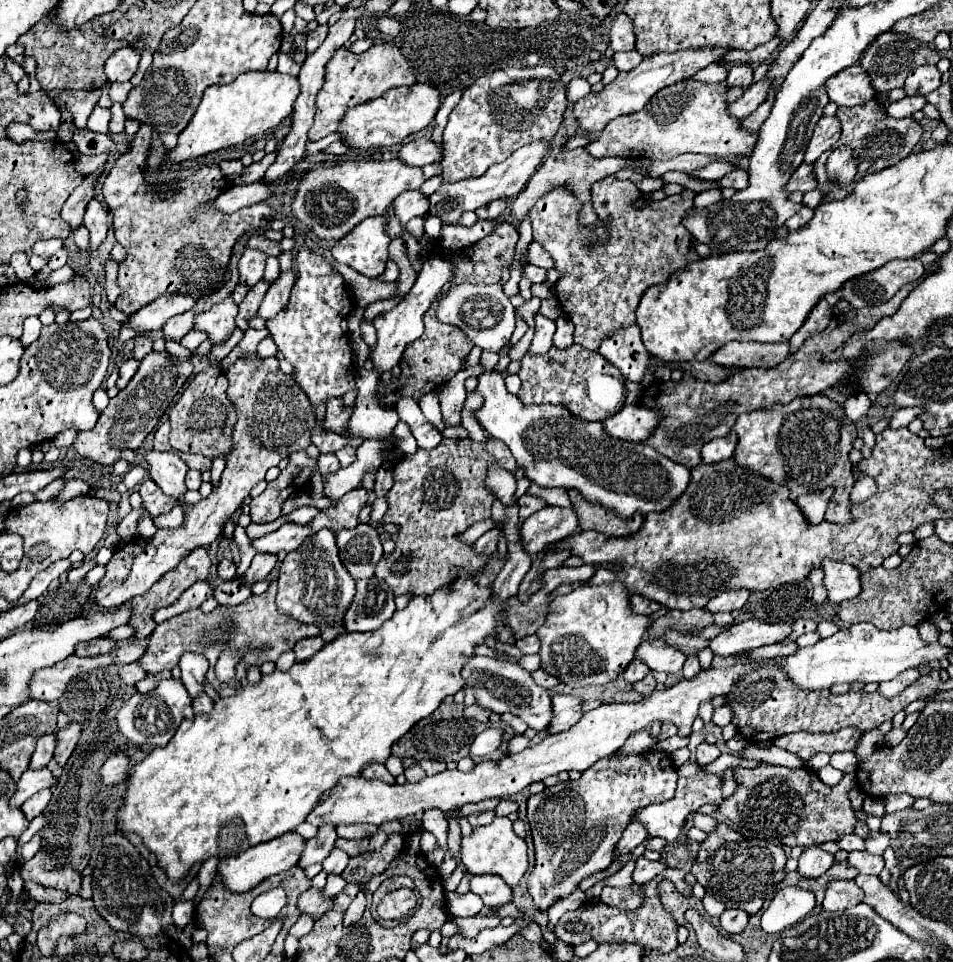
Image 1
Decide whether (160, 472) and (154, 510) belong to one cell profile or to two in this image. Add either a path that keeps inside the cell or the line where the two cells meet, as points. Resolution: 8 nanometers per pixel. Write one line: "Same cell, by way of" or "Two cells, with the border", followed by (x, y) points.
Two cells, with the border (147, 477), (151, 477), (151, 480), (153, 480), (155, 484), (158, 484), (159, 488), (161, 488), (161, 490), (168, 497), (173, 497), (177, 499)

